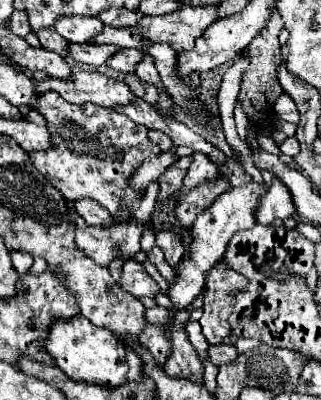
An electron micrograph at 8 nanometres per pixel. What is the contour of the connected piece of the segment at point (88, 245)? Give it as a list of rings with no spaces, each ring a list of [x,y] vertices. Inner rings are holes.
[[[68,208],[68,220],[74,226],[74,242],[78,250],[82,250],[100,266],[108,266],[116,256],[128,260],[140,252],[140,236],[146,228],[152,228],[152,224],[138,224],[134,220],[108,228],[96,228],[82,222],[82,218],[72,208]]]

